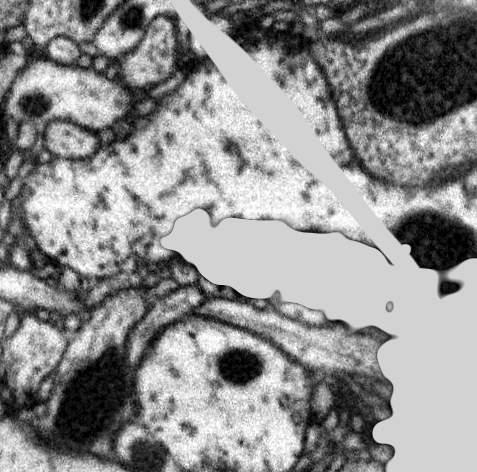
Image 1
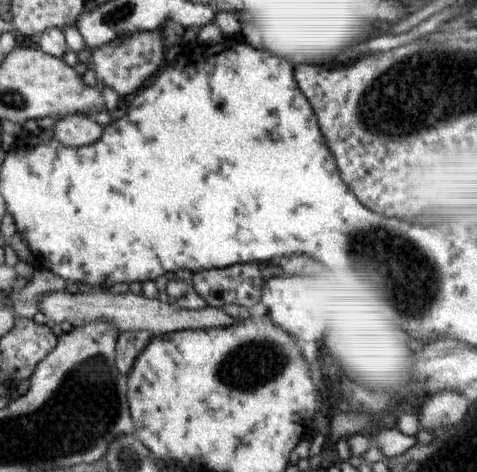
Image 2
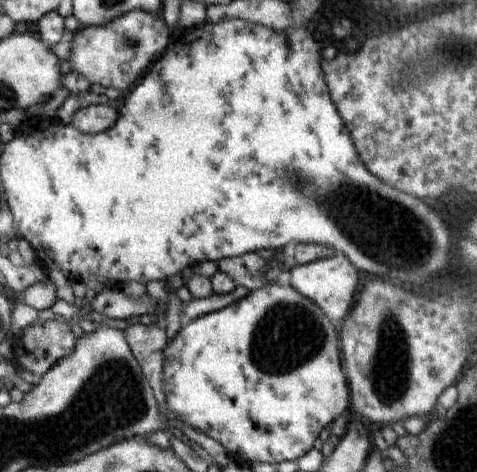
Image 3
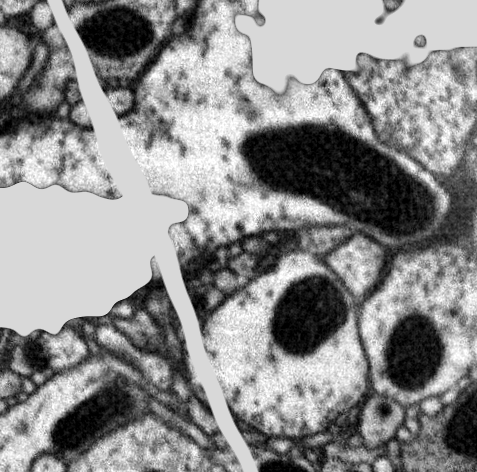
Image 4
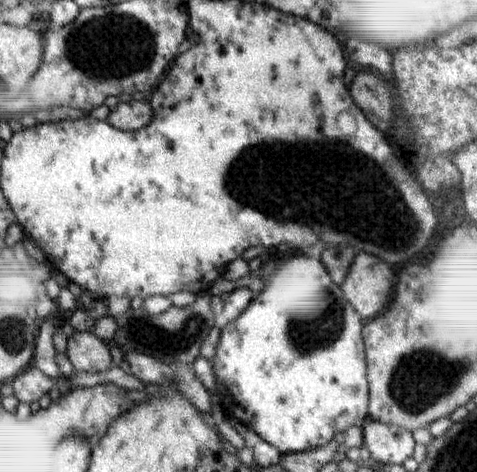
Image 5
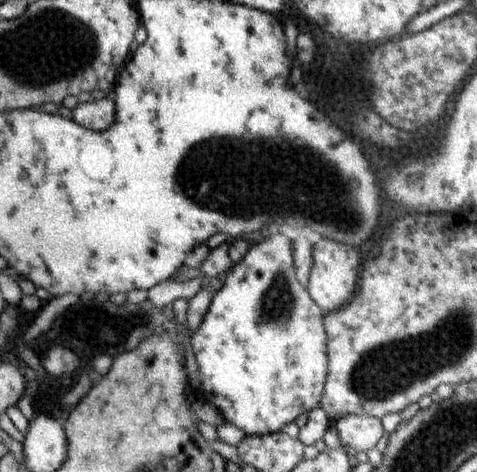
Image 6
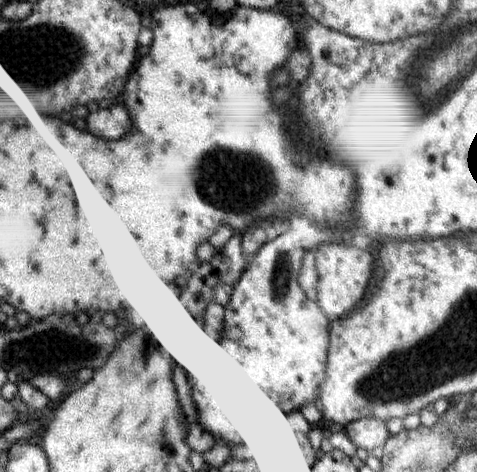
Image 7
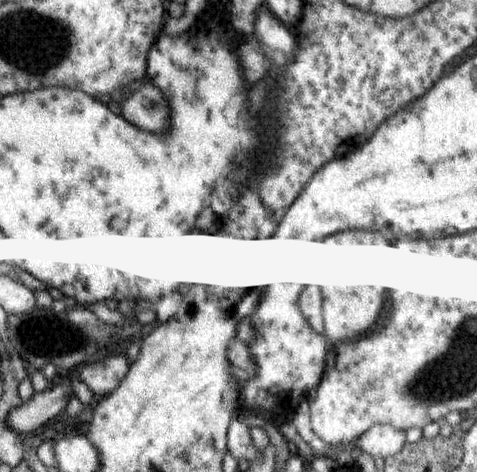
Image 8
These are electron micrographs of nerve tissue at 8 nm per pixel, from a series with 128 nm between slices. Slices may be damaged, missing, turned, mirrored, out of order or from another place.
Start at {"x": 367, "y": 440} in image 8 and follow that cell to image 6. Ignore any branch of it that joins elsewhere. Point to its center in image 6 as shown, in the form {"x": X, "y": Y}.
{"x": 361, "y": 432}

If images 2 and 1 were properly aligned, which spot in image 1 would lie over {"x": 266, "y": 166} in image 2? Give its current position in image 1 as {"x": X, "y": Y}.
{"x": 265, "y": 158}

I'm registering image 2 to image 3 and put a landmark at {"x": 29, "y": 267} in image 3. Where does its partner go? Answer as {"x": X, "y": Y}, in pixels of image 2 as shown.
{"x": 12, "y": 271}

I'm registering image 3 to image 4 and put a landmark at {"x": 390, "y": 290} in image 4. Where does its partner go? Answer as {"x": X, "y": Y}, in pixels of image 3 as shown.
{"x": 369, "y": 312}

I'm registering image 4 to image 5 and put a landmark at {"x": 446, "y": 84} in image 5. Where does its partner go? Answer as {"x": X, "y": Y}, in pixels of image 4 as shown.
{"x": 435, "y": 60}

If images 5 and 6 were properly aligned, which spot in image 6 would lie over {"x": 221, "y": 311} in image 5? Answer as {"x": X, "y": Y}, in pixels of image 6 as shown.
{"x": 181, "y": 306}

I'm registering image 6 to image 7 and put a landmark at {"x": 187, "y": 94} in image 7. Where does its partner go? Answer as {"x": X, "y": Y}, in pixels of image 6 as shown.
{"x": 179, "y": 89}

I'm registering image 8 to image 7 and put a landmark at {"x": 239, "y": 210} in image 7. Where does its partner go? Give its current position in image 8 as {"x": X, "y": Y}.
{"x": 253, "y": 186}

